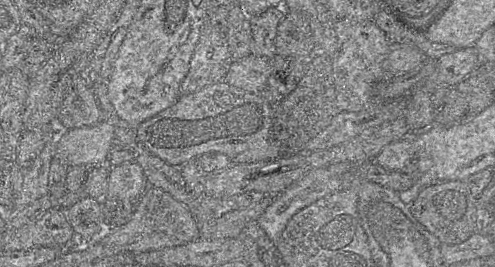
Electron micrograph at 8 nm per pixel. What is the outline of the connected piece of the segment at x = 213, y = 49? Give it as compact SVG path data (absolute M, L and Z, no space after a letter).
M206 19L188 73L181 83L180 96L221 81L226 82L225 77L232 61L226 34Z

